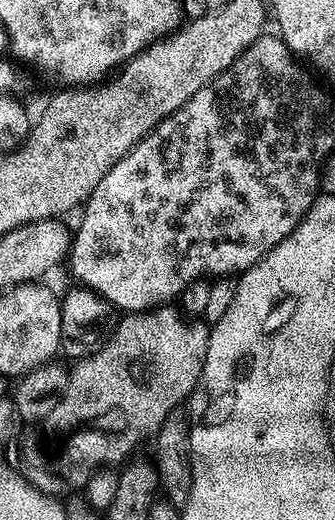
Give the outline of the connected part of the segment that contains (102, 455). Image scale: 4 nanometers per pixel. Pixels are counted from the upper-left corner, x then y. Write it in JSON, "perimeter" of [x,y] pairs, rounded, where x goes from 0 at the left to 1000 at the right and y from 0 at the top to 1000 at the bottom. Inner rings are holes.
{"perimeter":[[[513,588],[361,606],[340,637],[307,656],[313,662],[254,692],[212,702],[197,750],[173,781],[161,781],[116,817],[119,833],[63,850],[60,913],[134,952],[194,958],[212,946],[236,948],[278,908],[367,894],[397,875],[391,869],[427,846],[451,848],[496,808],[534,787],[525,783],[585,752],[609,719],[624,637],[624,625],[606,613],[552,613]]]}

